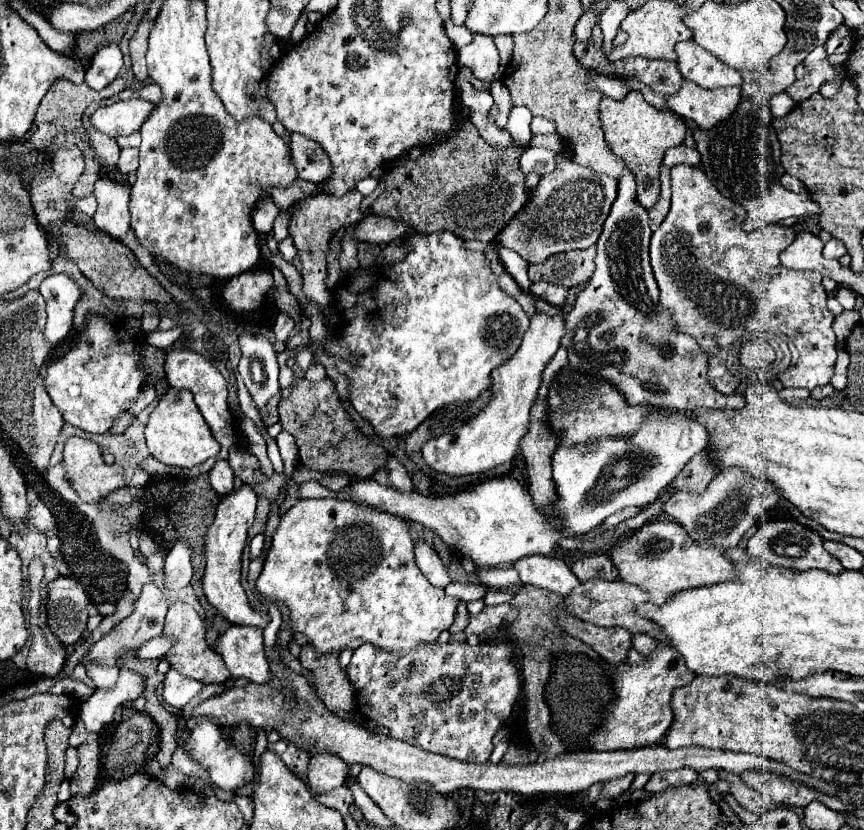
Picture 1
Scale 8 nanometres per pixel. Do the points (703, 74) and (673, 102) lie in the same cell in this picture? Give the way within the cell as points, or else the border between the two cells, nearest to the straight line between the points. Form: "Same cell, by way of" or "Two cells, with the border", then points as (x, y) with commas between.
Two cells, with the border (683, 79), (692, 81), (693, 83), (696, 83), (700, 88), (705, 88), (708, 90), (713, 90), (721, 87), (741, 87)

